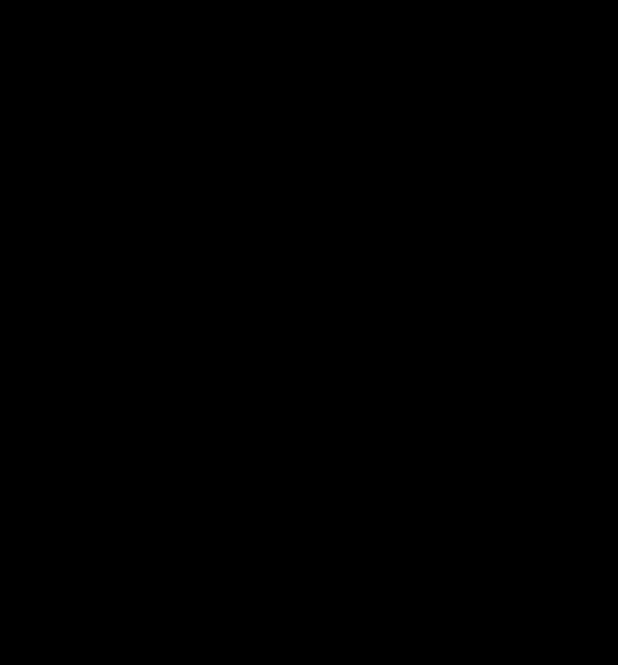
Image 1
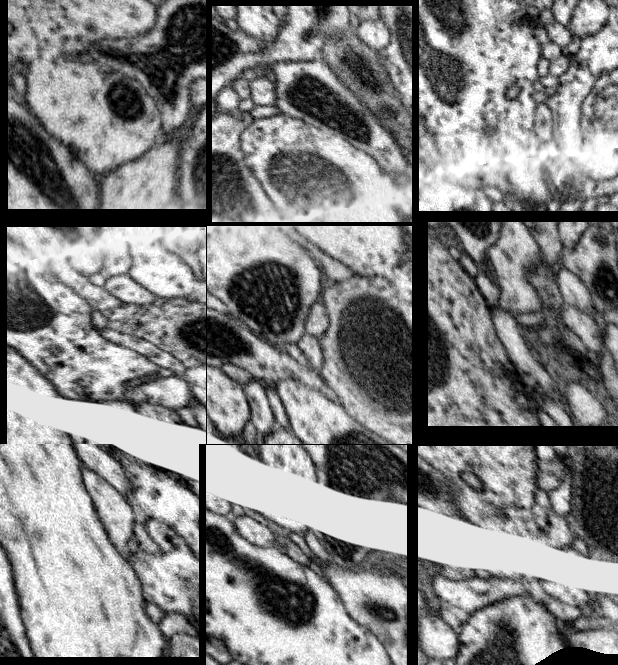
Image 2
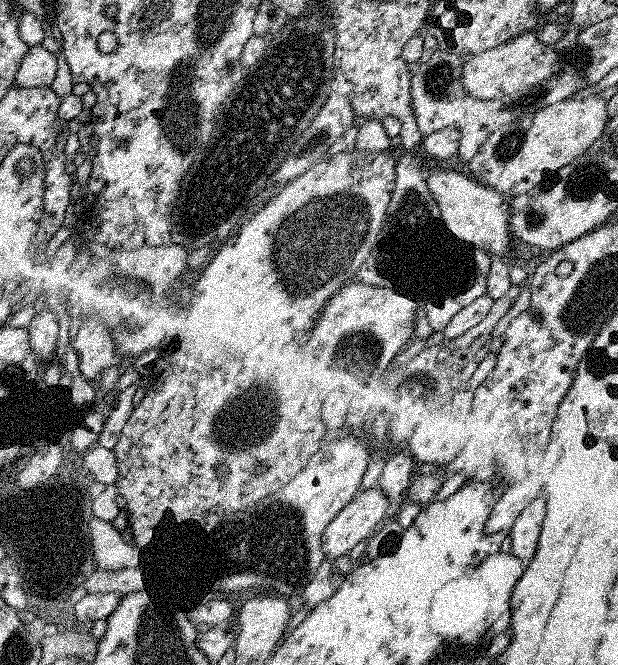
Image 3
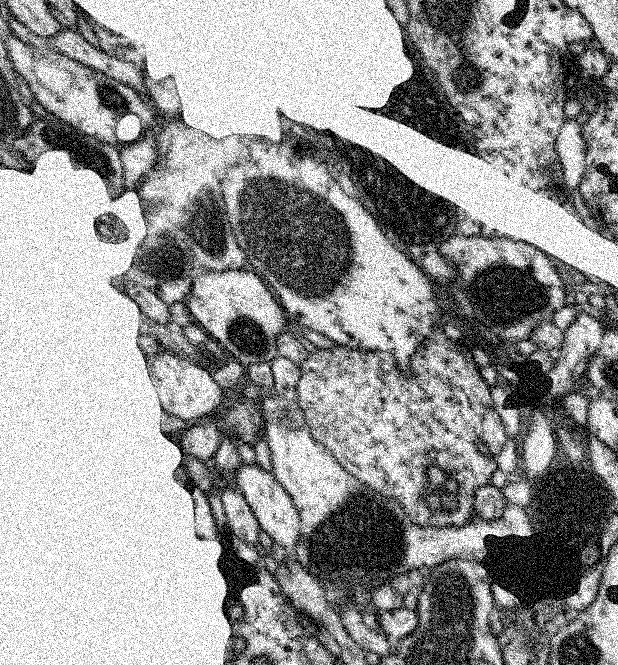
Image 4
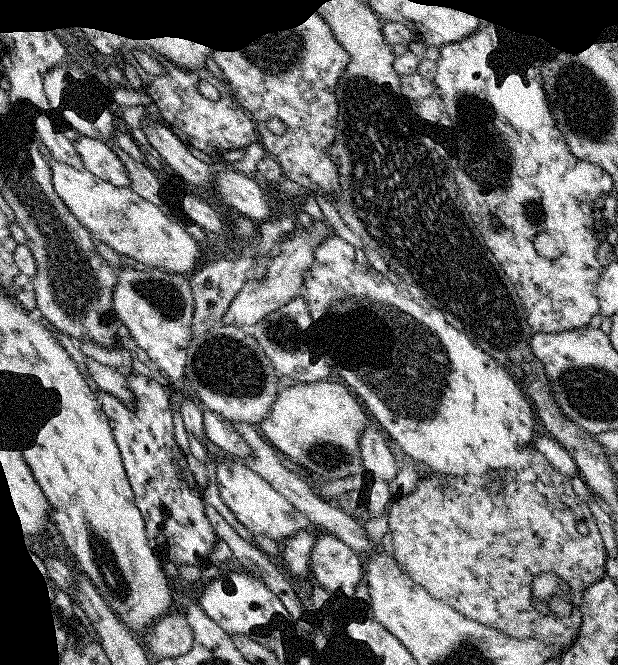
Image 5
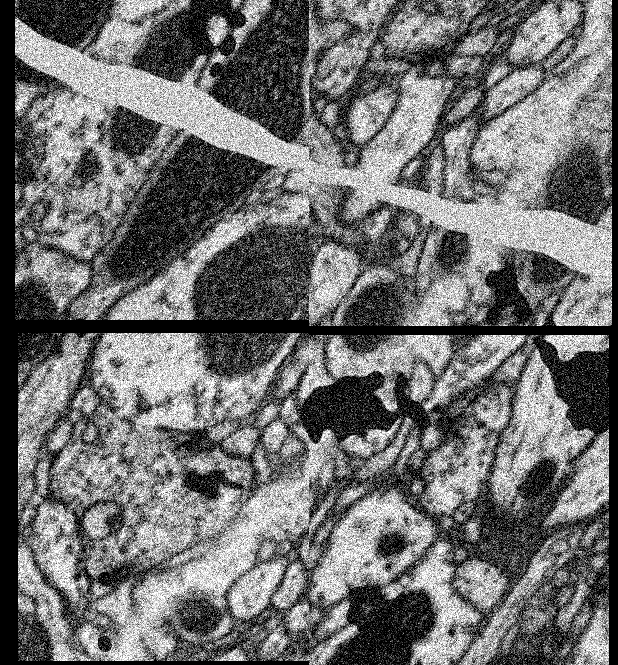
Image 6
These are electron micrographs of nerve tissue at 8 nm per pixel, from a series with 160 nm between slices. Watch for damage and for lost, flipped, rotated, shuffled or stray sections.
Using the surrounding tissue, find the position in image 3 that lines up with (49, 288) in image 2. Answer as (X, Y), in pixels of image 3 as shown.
(560, 284)

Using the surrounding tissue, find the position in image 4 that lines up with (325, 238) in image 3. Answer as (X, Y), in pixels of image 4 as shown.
(275, 227)

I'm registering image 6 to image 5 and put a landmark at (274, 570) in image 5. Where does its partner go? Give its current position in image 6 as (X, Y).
(357, 501)

